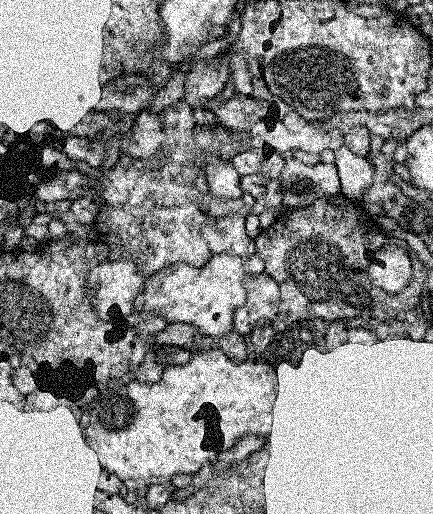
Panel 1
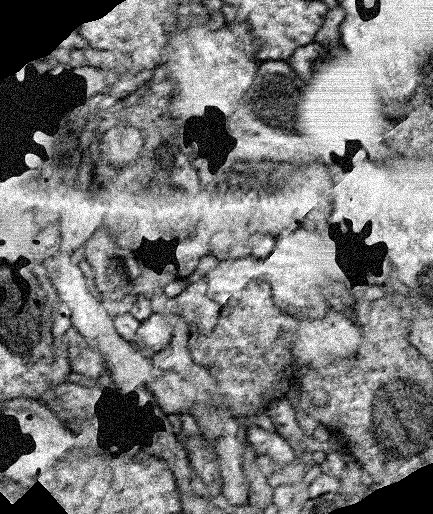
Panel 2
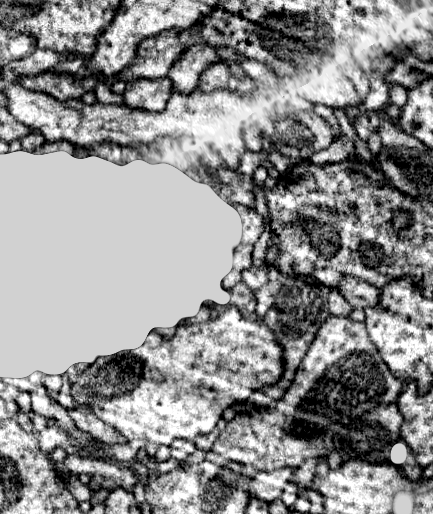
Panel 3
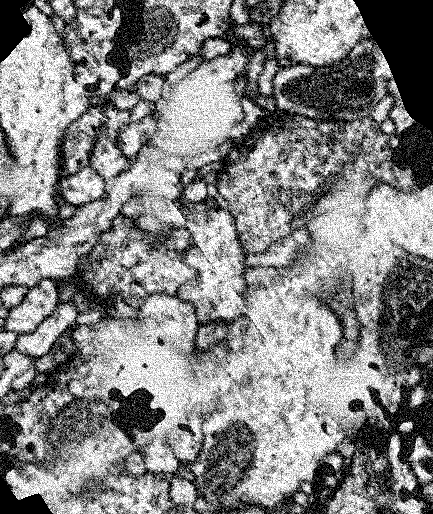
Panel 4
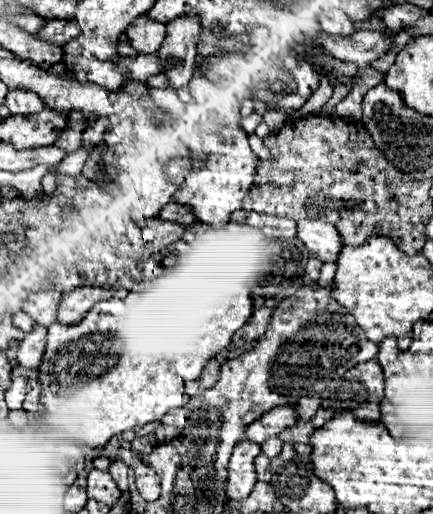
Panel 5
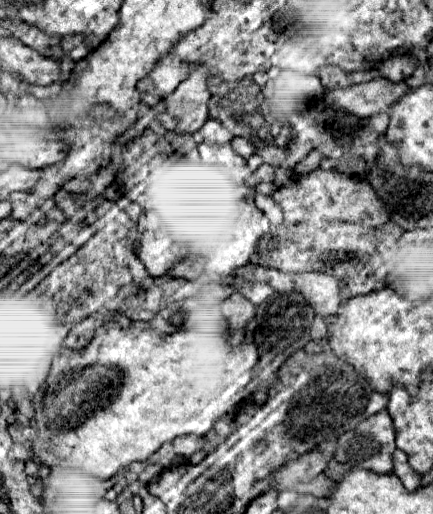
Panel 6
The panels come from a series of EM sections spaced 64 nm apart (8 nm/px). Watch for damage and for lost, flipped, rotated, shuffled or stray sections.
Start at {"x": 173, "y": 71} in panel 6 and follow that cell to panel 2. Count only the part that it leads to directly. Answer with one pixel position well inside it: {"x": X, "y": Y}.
{"x": 176, "y": 395}

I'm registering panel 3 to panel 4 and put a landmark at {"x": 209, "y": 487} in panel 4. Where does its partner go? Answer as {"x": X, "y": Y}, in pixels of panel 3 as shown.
{"x": 73, "y": 392}

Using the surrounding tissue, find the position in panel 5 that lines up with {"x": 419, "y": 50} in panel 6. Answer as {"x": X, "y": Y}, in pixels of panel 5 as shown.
{"x": 420, "y": 0}

